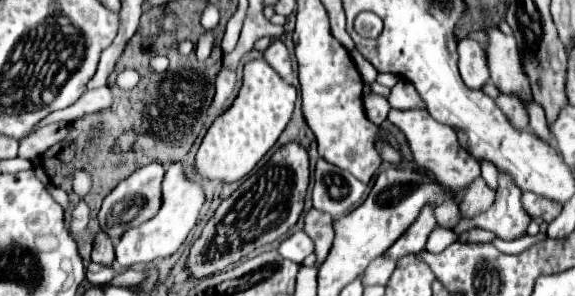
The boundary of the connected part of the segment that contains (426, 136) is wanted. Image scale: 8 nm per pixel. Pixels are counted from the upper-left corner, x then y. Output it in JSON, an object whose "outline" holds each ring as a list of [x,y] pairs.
{"outline":[[[391,109],[387,119],[405,133],[411,147],[413,163],[418,167],[425,167],[435,179],[439,179],[439,183],[443,183],[443,187],[453,194],[453,200],[460,203],[460,193],[479,175],[479,165],[471,155],[467,155],[467,151],[461,149],[455,129],[443,123],[437,123],[425,109],[405,111]]]}

